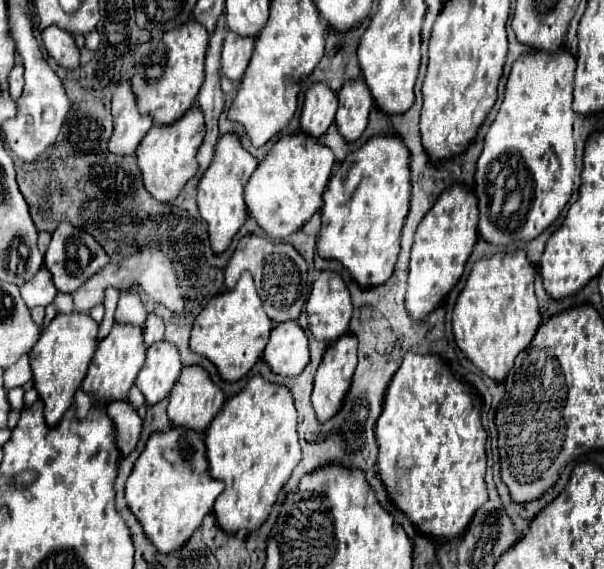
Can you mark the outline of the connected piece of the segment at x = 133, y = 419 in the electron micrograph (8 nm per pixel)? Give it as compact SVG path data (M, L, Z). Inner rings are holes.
M128 400L122 404L108 404L106 410L116 426L116 444L120 448L120 454L128 456L138 442L142 418L138 416L136 408Z

